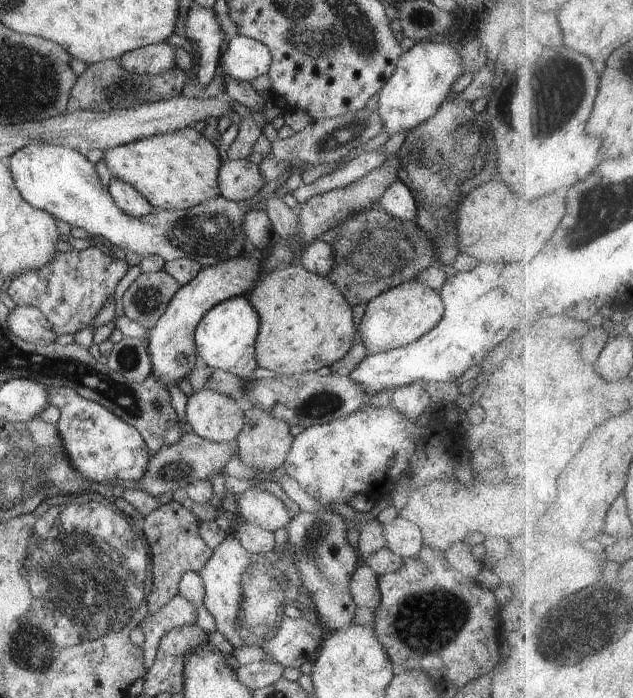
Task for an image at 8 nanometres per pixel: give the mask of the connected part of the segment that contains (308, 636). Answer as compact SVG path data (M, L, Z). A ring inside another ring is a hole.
M284 617L274 638L262 648L272 660L285 667L300 668L304 662L316 660L319 643L325 636L320 624L304 619Z

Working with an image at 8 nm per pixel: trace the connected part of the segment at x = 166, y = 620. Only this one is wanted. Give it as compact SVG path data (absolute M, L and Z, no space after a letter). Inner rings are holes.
M178 594L171 598L160 612L154 616L148 616L142 622L145 634L144 644L141 646L143 652L143 665L149 669L154 663L159 647L160 639L166 632L182 625L197 624L197 606L188 602L182 595Z

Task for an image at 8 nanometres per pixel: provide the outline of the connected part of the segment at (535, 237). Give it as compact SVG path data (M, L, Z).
M488 181L468 190L456 212L457 235L461 252L476 258L482 263L513 263L518 260L534 260L534 252L542 250L562 226L562 220L568 212L569 199L566 193L550 193L536 198L520 198L510 192L503 181Z

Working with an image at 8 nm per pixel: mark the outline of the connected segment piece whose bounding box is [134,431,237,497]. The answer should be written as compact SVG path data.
M194 431L184 432L180 440L170 446L163 446L148 463L147 471L143 478L134 485L136 488L146 489L146 492L154 495L164 494L169 490L184 488L194 481L209 481L213 476L223 475L225 464L235 455L236 450L232 443L217 443L208 439L203 439Z

